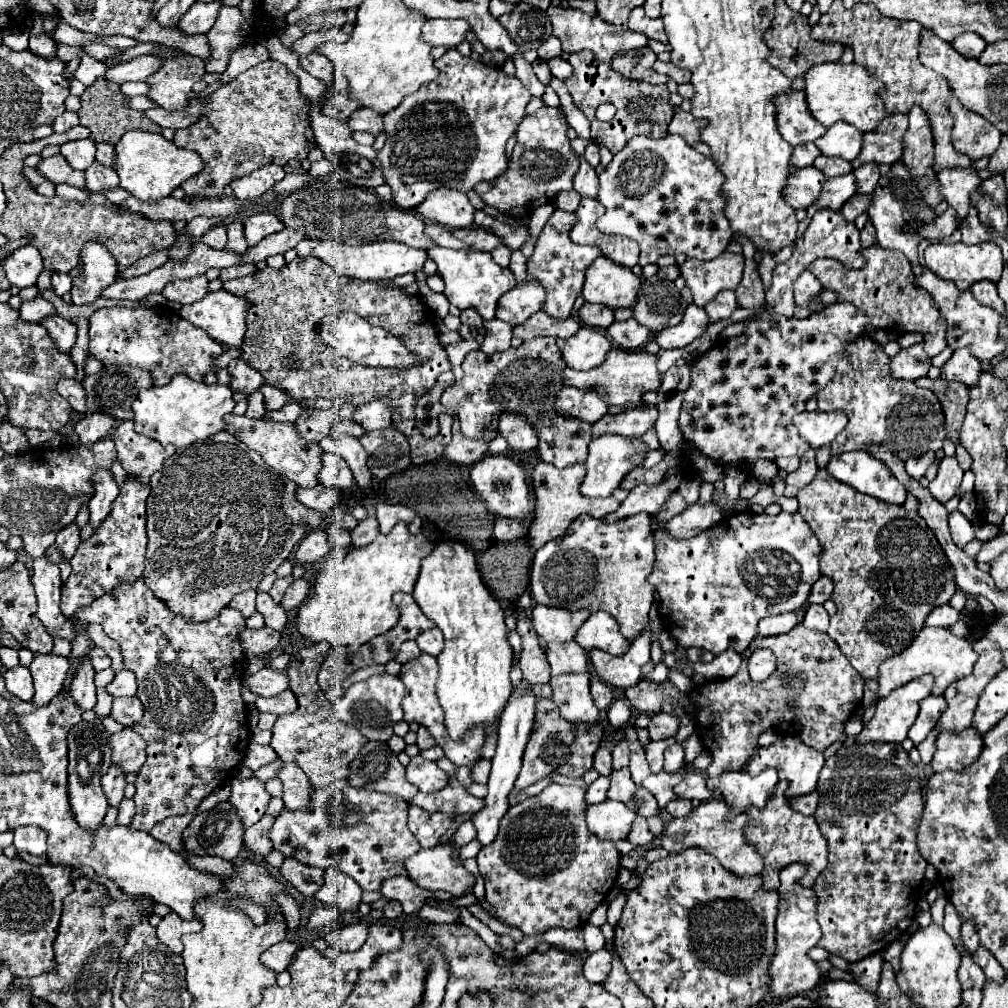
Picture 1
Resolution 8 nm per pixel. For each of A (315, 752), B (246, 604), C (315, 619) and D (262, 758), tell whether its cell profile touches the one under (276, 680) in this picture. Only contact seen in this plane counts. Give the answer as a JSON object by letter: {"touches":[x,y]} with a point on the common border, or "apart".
{"A":{"touches":[288,678]},"B":"apart","C":"apart","D":"apart"}

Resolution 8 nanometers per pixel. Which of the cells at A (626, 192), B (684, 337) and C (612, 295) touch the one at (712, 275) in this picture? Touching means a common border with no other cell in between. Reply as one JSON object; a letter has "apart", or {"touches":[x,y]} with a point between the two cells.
{"A":{"touches":[706,259]},"B":{"touches":[698,305]},"C":"apart"}

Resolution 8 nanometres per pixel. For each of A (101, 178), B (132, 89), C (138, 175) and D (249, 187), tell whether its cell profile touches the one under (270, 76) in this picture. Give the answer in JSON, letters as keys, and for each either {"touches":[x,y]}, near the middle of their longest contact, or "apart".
{"A":"apart","B":"apart","C":{"touches":[193,151]},"D":{"touches":[255,170]}}

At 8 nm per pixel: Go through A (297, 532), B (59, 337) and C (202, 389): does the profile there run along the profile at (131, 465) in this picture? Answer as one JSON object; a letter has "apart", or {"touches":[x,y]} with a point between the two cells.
{"A":{"touches":[156,471]},"B":"apart","C":{"touches":[146,435]}}

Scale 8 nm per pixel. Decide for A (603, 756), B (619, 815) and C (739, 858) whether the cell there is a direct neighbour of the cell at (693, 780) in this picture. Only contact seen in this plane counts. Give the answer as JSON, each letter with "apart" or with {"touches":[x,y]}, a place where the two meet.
{"A":"apart","B":"apart","C":{"touches":[709,800]}}

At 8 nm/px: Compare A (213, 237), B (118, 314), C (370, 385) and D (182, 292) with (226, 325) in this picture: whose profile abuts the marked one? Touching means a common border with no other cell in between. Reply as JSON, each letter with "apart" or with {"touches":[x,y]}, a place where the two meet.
{"A":"apart","B":{"touches":[202,330]},"C":{"touches":[246,313]},"D":{"touches":[198,299]}}

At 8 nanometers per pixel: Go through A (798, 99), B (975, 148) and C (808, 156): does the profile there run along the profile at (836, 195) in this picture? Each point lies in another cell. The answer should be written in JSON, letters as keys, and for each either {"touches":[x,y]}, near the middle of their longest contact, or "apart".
{"A":"apart","B":"apart","C":"apart"}

